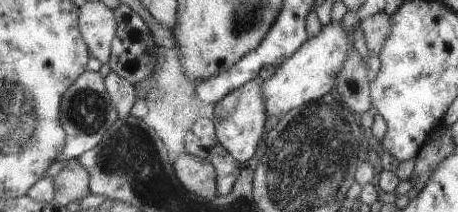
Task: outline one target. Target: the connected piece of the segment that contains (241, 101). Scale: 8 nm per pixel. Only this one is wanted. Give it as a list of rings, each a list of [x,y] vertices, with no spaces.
[[[255,77],[241,84],[235,90],[224,94],[214,103],[212,110],[212,123],[214,124],[215,138],[219,144],[235,158],[241,165],[255,154],[259,138],[263,136],[265,126],[265,106],[263,106],[263,94],[259,90],[261,78]]]

